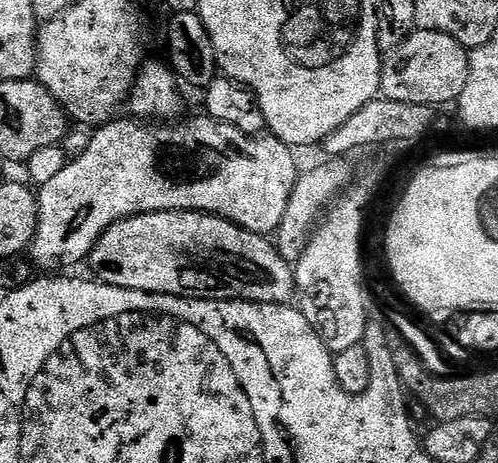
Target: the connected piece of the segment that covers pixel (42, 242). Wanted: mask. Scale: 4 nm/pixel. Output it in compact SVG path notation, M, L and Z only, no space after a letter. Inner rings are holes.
M199 114L200 116L192 116L189 120L185 118L177 119L175 122L137 122L135 119L117 118L109 121L107 124L101 124L95 129L96 132L92 136L92 141L84 148L84 153L81 154L77 160L69 162L65 168L60 168L48 181L45 182L41 188L38 188L38 203L40 205L40 217L36 223L36 236L32 239L30 245L30 253L32 252L32 260L38 267L44 268L45 273L56 274L61 270L72 270L75 264L80 264L89 259L92 255L92 247L98 242L98 238L106 229L110 227L114 222L126 219L127 216L140 216L144 212L206 212L214 216L221 216L222 219L228 220L231 224L236 224L240 228L250 230L254 234L268 238L275 233L279 228L282 218L286 214L286 206L290 202L290 194L292 188L296 184L296 177L298 175L298 167L296 168L296 160L293 149L289 145L284 144L279 138L271 134L249 134L243 132L242 129L236 128L233 124L228 124L224 120L216 120L213 116L207 114ZM166 138L172 140L182 140L184 144L202 144L204 140L230 140L230 158L226 158L226 154L218 154L218 152L206 152L206 162L214 162L214 166L224 166L220 170L214 170L214 182L210 180L204 180L204 182L198 182L198 184L192 184L192 180L186 180L182 176L178 176L178 172L172 172L172 166L166 166L164 168L164 160L168 160L168 156L164 156L164 148L162 148L162 142Z

